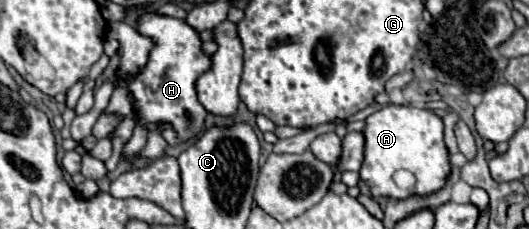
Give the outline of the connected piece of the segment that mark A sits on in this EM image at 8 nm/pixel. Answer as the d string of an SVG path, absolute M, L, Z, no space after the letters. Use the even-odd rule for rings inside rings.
M388 103L376 113L366 117L364 125L364 163L360 179L370 187L372 197L406 199L412 193L428 195L442 189L450 173L450 155L442 139L442 119L430 109L418 109L412 105ZM406 169L416 177L414 189L400 189L394 183L394 173Z

